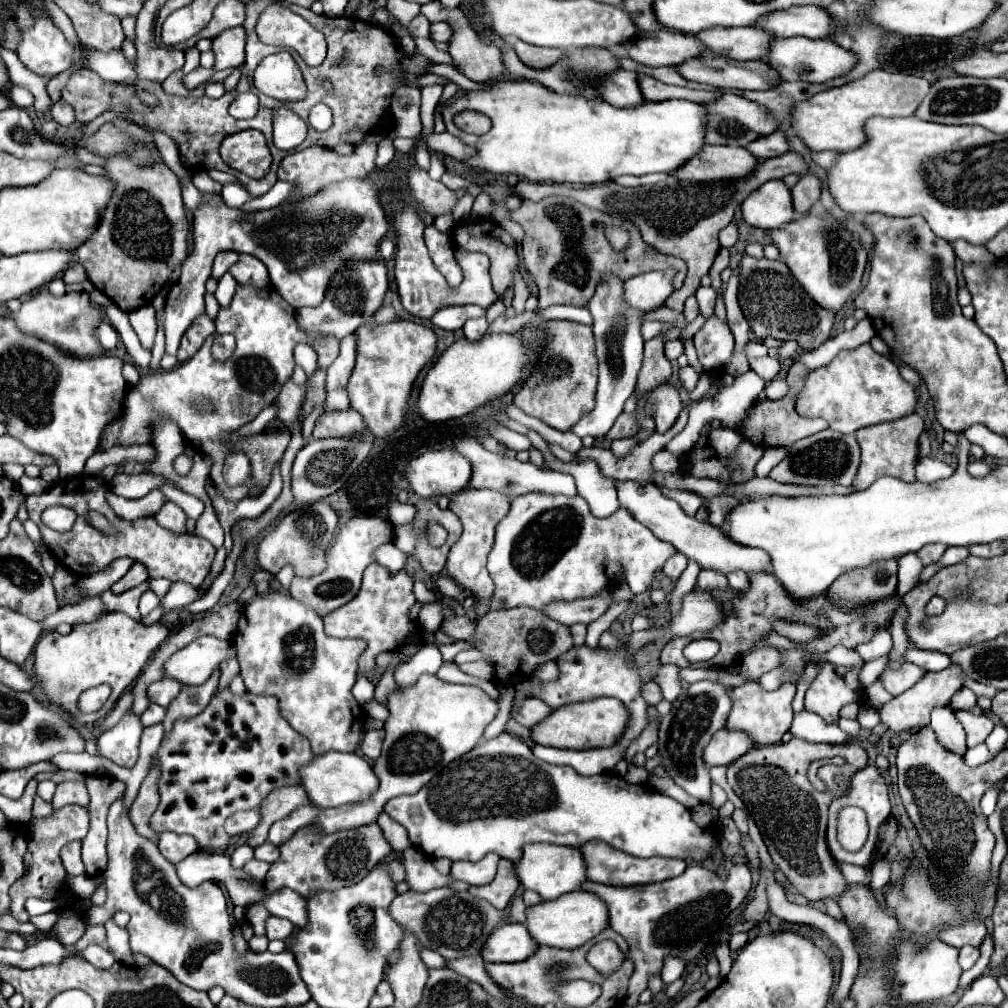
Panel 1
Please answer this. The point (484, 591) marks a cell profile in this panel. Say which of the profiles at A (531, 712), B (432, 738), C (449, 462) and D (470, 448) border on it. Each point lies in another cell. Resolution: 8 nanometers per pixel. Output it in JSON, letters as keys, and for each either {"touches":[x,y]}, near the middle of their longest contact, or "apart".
{"A":"apart","B":"apart","C":{"touches":[460,492]},"D":{"touches":[491,489]}}

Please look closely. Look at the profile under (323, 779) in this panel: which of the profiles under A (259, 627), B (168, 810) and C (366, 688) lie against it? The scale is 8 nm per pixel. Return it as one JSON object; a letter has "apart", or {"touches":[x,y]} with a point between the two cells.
{"A":{"touches":[334,750]},"B":{"touches":[302,768]},"C":"apart"}

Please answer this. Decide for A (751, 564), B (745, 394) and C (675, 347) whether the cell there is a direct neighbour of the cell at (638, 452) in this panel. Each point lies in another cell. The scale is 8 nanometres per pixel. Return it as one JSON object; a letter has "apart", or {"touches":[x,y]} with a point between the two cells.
{"A":{"touches":[636,481]},"B":{"touches":[683,428]},"C":"apart"}

